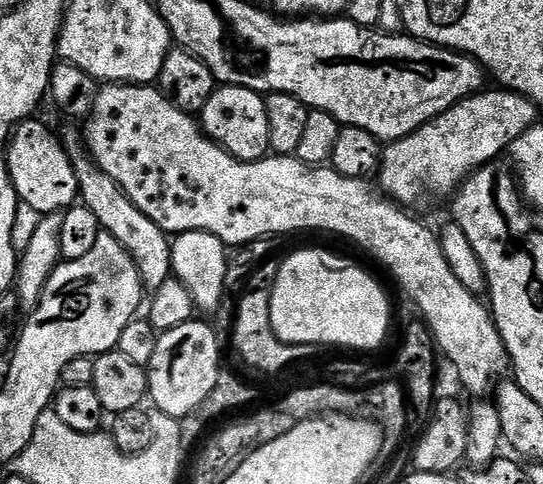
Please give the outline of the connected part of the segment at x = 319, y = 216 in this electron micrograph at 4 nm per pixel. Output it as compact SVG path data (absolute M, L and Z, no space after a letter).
M106 83L98 90L98 97L94 101L94 109L89 117L85 118L86 133L84 129L84 144L90 151L90 156L94 158L98 166L108 175L112 175L112 179L116 179L116 183L124 191L124 195L128 195L128 199L132 199L132 203L136 203L136 207L140 207L140 211L144 211L144 215L148 215L148 219L152 219L152 223L156 223L167 235L177 235L180 233L191 233L192 231L200 231L201 233L211 233L216 235L216 239L220 239L228 247L234 245L246 245L249 241L258 241L261 237L270 237L273 233L302 233L305 229L323 229L326 233L339 233L342 237L347 237L354 245L359 245L366 253L371 253L396 280L402 284L402 289L418 304L418 309L421 320L429 325L430 332L434 335L435 346L440 350L441 356L446 357L454 364L454 369L458 372L458 377L462 380L462 385L471 393L471 398L486 399L495 392L496 386L507 376L508 373L508 358L506 356L506 348L502 342L502 337L498 333L498 329L494 325L494 318L487 306L482 305L477 296L469 293L464 287L464 283L460 283L460 279L456 279L456 275L452 275L452 267L448 267L448 259L444 259L444 251L442 250L441 240L426 225L421 225L405 208L399 207L389 197L383 195L369 180L352 179L337 173L333 167L315 167L306 165L303 161L299 161L297 156L291 155L288 157L279 157L277 155L267 155L260 158L258 161L241 161L236 159L226 149L221 149L220 146L211 141L202 131L201 124L191 114L186 113L182 109L178 109L170 102L170 98L162 92L161 88L154 85L124 85L121 83Z

